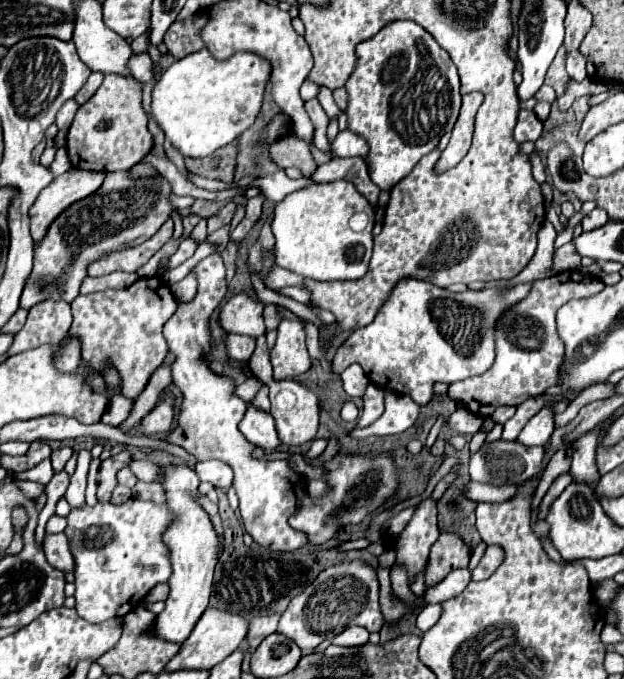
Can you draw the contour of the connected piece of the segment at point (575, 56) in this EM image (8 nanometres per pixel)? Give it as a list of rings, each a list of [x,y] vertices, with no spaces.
[[[571,51],[565,57],[565,67],[568,75],[574,81],[581,82],[587,76],[586,59],[579,51]]]

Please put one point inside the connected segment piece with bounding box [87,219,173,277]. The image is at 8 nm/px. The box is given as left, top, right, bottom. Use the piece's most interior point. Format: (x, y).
(129, 259)

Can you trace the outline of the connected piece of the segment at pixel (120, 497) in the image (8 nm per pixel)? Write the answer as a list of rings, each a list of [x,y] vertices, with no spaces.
[[[117,485],[117,487],[113,491],[110,502],[114,505],[121,505],[131,497],[132,491],[130,488],[123,485]]]

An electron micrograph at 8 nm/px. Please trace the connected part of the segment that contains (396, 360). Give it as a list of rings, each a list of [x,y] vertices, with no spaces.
[[[405,279],[393,291],[385,305],[379,309],[375,321],[363,329],[351,333],[351,337],[337,349],[333,359],[333,371],[343,373],[353,363],[359,363],[373,385],[395,395],[409,395],[417,405],[427,405],[433,399],[435,383],[455,383],[467,377],[483,375],[495,361],[495,327],[499,317],[531,291],[531,283],[519,283],[513,287],[487,287],[479,291],[451,293],[431,283]]]

